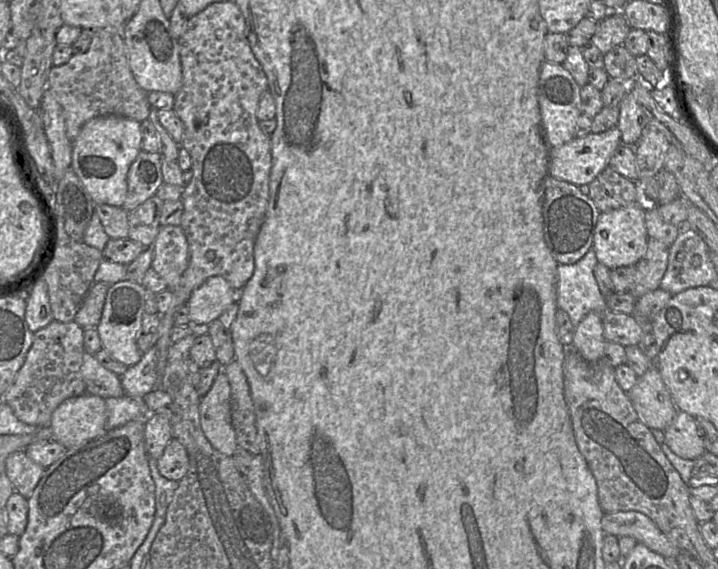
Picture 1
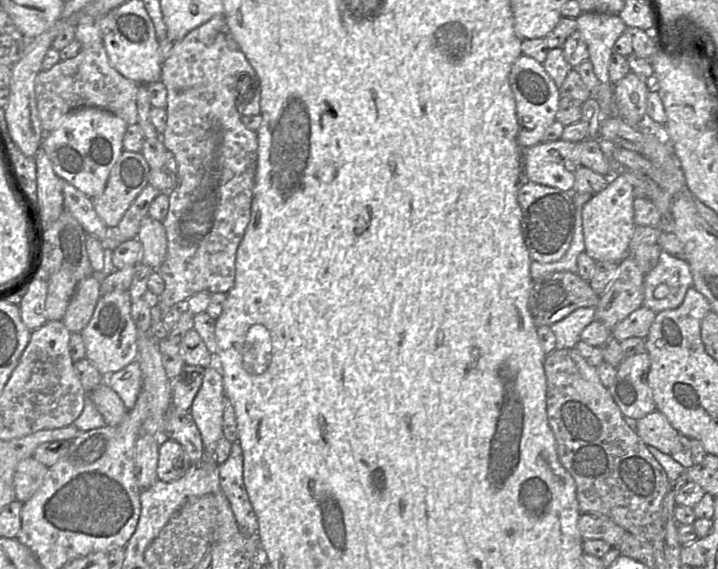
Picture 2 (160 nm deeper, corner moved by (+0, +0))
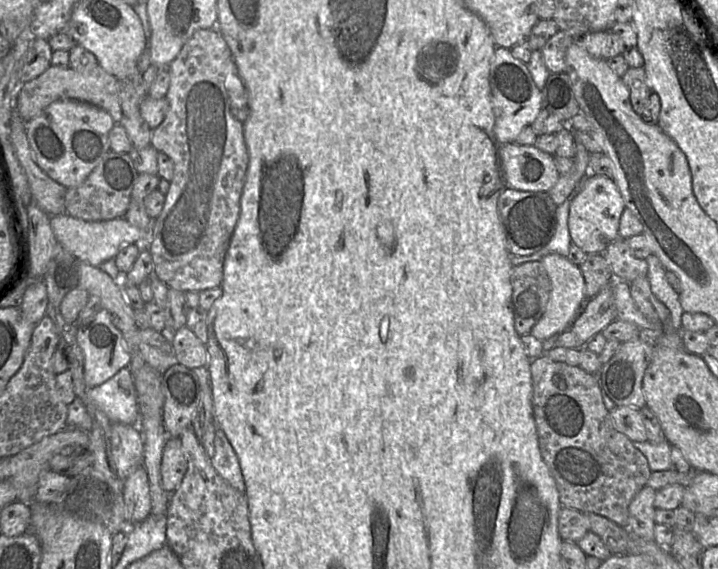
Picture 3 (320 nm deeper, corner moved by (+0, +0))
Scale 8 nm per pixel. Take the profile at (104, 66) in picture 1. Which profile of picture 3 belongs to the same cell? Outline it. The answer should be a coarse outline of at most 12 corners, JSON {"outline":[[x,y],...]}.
{"outline":[[99,65],[83,73],[49,66],[20,85],[24,121],[57,100],[123,118],[119,80]]}

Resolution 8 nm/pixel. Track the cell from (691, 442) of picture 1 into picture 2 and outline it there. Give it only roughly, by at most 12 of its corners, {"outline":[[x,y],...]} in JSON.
{"outline":[[658,410],[636,420],[646,445],[672,455],[683,435]]}

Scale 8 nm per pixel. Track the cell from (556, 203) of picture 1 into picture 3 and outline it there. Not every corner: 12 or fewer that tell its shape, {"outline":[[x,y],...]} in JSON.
{"outline":[[505,188],[497,209],[510,254],[541,250],[557,207],[546,191]]}

